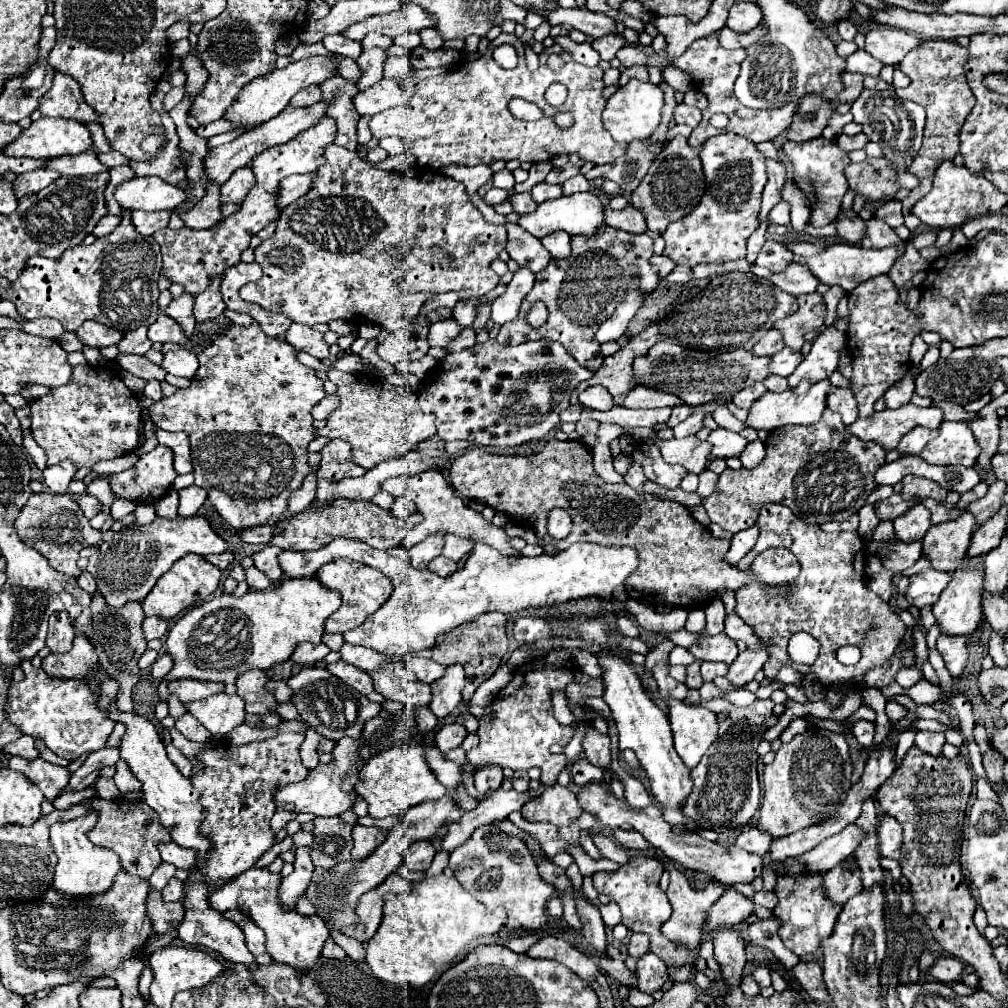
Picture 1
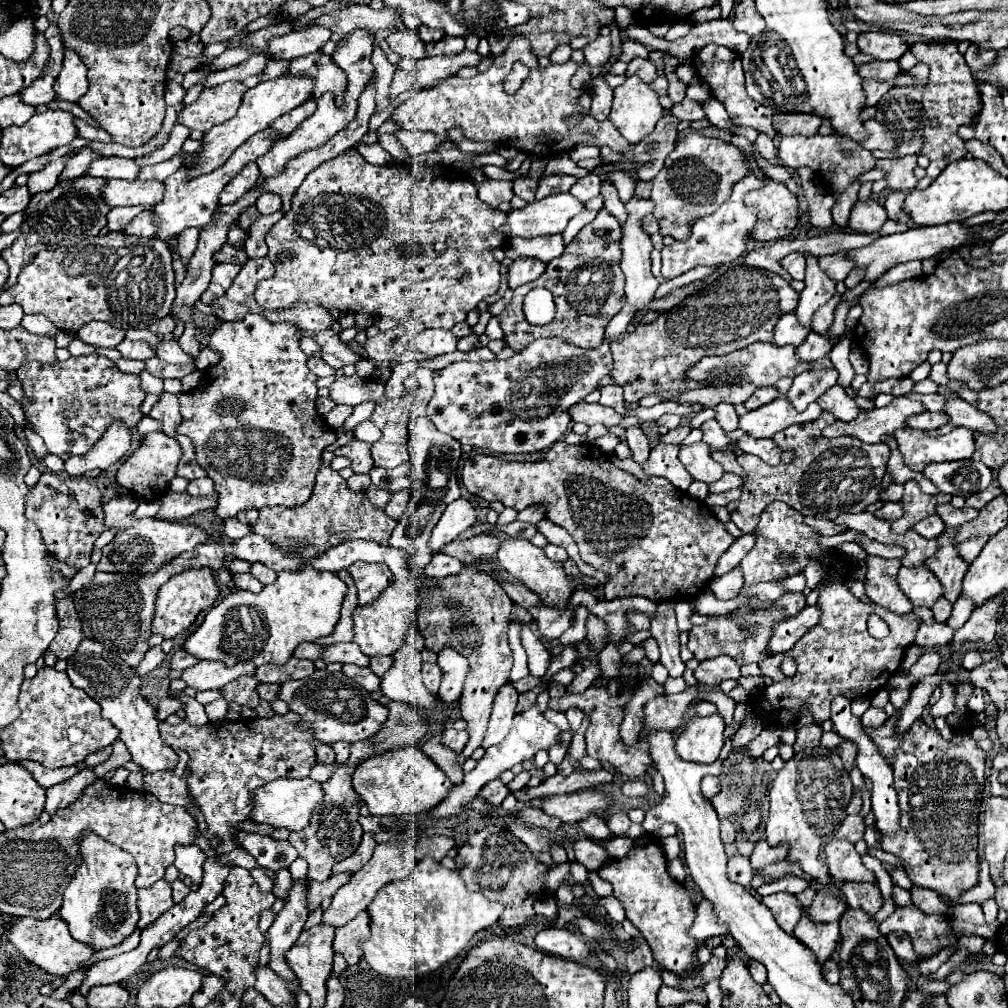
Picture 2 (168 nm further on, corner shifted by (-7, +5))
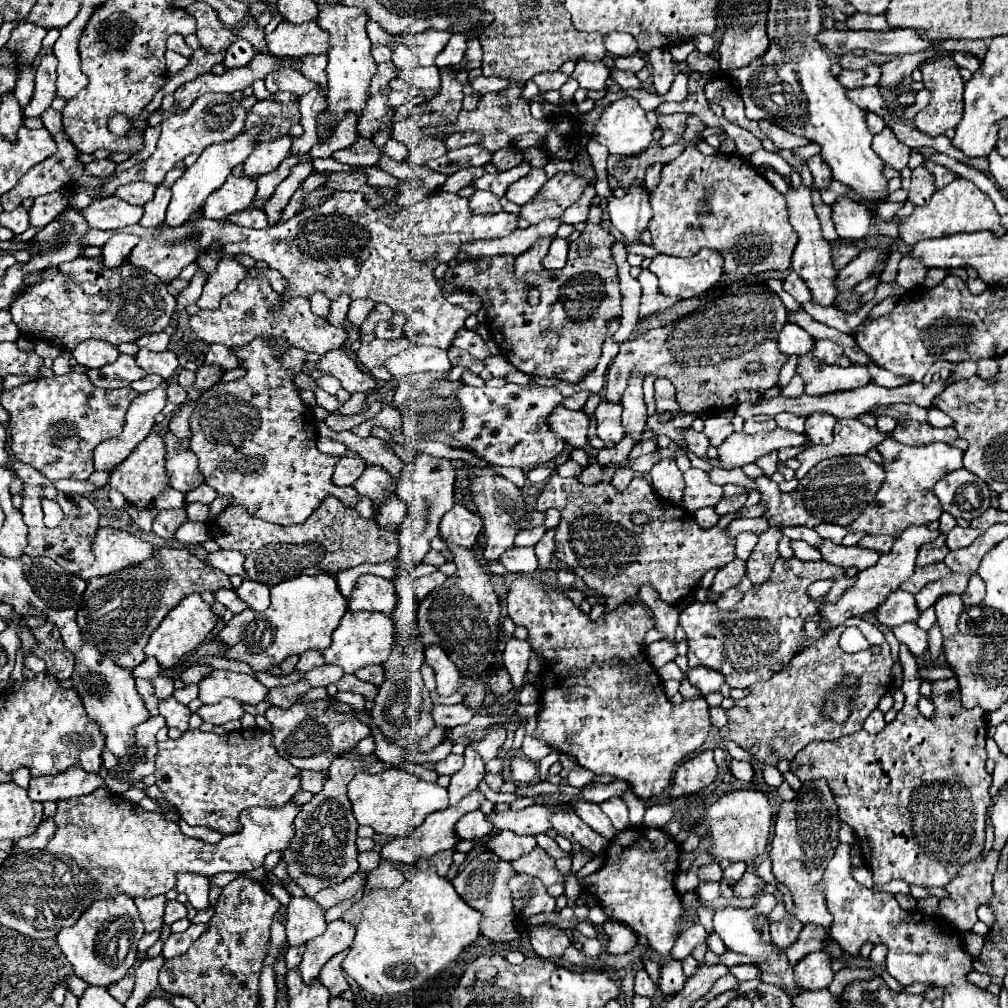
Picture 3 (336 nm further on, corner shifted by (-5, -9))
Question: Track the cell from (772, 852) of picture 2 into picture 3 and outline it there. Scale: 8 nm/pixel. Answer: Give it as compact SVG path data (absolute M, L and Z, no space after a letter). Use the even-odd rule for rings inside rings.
M748 871L738 883L734 883L732 891L734 891L734 897L746 899L746 897L754 897L762 887L764 887L762 879L754 871Z

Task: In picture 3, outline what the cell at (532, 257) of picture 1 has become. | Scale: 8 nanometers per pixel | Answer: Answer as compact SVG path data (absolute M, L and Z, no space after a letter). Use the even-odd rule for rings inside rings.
M554 239L548 255L542 259L542 267L544 269L562 269L566 265L566 253L568 253L568 243L564 239Z

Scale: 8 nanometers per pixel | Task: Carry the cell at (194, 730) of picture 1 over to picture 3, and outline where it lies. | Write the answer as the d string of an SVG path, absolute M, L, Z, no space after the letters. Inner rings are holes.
M168 697L168 699L160 699L158 711L166 719L168 727L176 727L180 731L188 731L188 721L190 721L192 711L186 705L178 703L174 697Z

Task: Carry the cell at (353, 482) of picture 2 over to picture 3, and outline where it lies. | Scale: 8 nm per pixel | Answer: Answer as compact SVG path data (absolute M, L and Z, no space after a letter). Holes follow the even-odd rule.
M254 339L248 347L234 349L234 353L242 359L246 375L238 381L218 383L218 387L204 391L190 417L190 449L198 455L198 467L206 479L204 483L214 487L218 495L232 495L234 503L244 505L250 515L276 525L304 523L314 513L314 509L320 507L326 495L334 495L348 507L354 507L360 495L354 493L352 487L334 485L332 473L340 457L324 455L316 449L318 429L314 425L314 413L310 421L312 409L304 405L298 395L298 387L290 379L290 371L302 371L306 353L298 351L296 347L290 347L278 361L272 355L272 345L264 343L262 339Z

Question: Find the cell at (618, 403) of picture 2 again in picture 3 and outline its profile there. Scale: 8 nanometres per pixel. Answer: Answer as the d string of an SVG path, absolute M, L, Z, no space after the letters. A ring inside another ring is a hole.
M602 401L598 405L596 421L598 421L598 437L602 441L612 441L614 445L618 445L624 439L626 431L622 427L620 413L622 413L622 405L620 403Z

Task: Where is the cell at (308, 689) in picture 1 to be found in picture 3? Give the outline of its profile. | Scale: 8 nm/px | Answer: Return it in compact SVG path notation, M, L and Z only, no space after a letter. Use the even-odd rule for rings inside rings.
M318 699L312 703L296 703L286 711L280 707L270 707L264 717L270 723L270 733L278 755L298 769L324 773L340 753L354 749L360 739L370 735L370 727L360 723L354 715L354 709L346 703L332 705L332 701Z

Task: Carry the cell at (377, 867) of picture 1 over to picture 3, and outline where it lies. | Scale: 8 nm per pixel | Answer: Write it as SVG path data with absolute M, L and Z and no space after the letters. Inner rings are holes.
M308 897L292 899L288 905L288 923L286 923L286 937L290 947L298 947L308 943L310 939L322 935L326 931L326 921L318 903L312 903Z

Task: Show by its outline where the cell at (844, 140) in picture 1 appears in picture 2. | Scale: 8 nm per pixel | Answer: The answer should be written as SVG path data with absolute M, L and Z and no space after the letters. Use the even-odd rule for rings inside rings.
M868 119L868 121L864 123L864 129L868 129L868 141L866 141L862 147L870 149L870 151L874 151L874 149L892 151L892 149L898 145L898 143L890 137L890 133L884 129L884 125L880 125L880 123L874 121L874 119Z

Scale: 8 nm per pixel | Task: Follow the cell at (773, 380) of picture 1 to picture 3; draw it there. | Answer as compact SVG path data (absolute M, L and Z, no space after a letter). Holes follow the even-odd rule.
M795 375L790 383L781 390L781 395L785 397L797 397L804 393L804 381L800 375Z

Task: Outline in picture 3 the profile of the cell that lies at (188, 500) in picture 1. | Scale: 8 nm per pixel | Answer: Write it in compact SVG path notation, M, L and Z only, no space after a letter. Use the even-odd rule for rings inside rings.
M326 497L322 505L302 525L280 527L258 517L248 515L242 505L228 507L220 515L212 517L210 509L202 503L188 503L186 513L190 521L206 523L213 539L222 549L236 549L244 555L244 567L250 581L264 583L268 587L282 583L298 575L318 575L356 567L360 563L384 563L398 557L398 535L378 529L374 519L364 519L356 509L346 507L336 497Z

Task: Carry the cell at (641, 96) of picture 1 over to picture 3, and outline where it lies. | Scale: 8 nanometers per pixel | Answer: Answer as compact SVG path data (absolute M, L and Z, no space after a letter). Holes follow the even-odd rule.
M624 97L608 105L596 127L594 135L610 155L638 155L652 143L654 127L648 123L644 109L636 99Z

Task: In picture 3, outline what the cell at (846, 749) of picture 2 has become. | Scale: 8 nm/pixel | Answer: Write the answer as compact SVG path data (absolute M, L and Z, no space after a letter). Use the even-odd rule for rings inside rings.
M900 645L900 663L904 667L904 683L900 689L906 695L906 703L892 723L888 723L878 735L870 735L862 729L838 741L808 743L790 763L790 769L802 785L822 777L826 779L838 803L838 817L854 829L876 885L902 879L910 885L944 887L962 865L982 851L984 845L984 819L990 805L988 789L992 783L992 775L984 769L988 723L986 713L980 707L964 709L960 705L958 683L954 677L932 683L930 701L934 703L934 717L926 719L920 715L916 707L916 691L920 685L916 677L918 665L904 645Z

